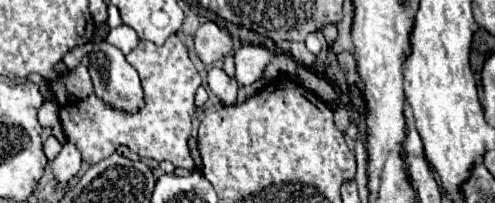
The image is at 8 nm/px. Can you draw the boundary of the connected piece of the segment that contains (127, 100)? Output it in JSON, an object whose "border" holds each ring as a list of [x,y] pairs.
{"border":[[[103,40],[99,44],[93,44],[93,50],[87,54],[87,58],[89,58],[89,74],[93,80],[93,90],[95,90],[97,98],[101,98],[107,106],[113,106],[113,110],[125,110],[127,114],[137,114],[137,110],[141,110],[141,106],[145,106],[139,74],[125,60],[125,56],[119,48],[111,46]]]}

